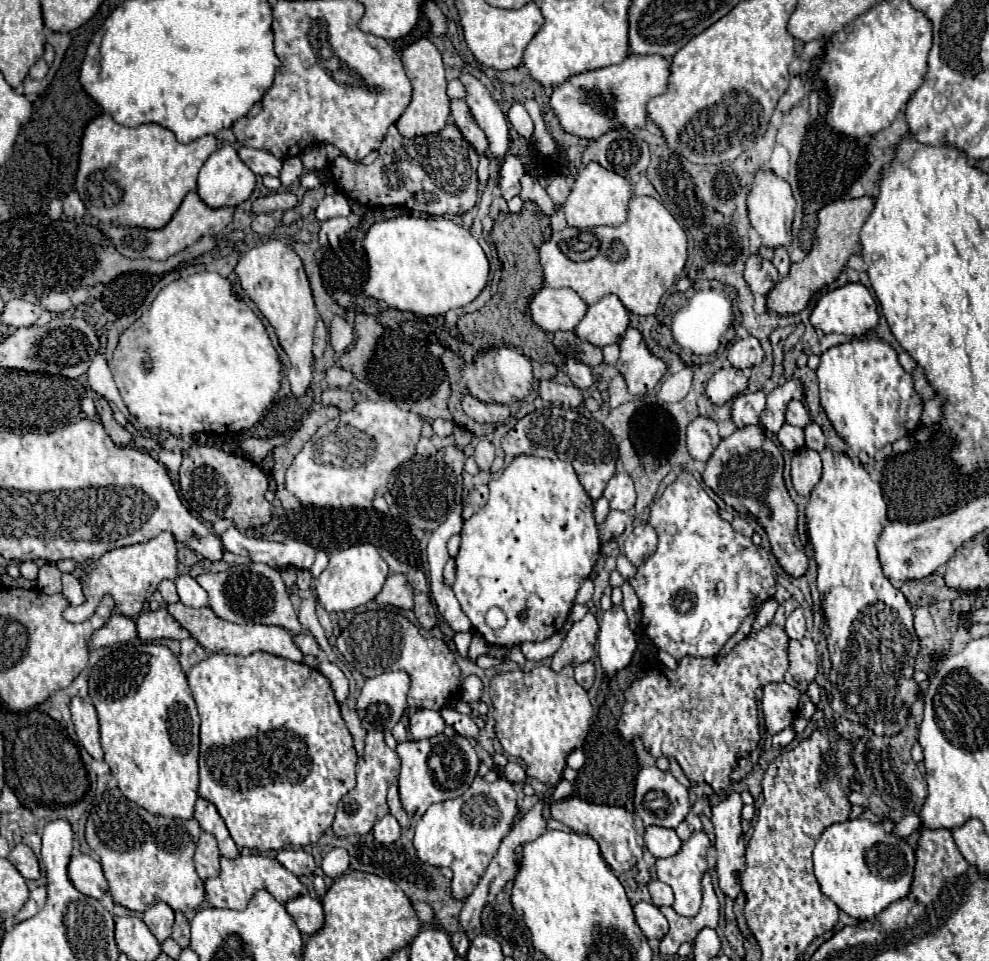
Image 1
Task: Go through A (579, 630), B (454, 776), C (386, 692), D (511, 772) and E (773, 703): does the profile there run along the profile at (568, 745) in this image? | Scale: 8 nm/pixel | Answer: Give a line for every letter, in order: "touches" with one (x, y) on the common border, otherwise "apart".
A: touches (562, 668)
B: apart
C: apart
D: touches (520, 763)
E: apart

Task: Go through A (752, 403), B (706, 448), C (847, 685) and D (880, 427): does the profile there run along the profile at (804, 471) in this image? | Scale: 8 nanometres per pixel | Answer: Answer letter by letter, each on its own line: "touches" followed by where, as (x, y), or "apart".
A: apart
B: apart
C: touches (821, 475)
D: apart

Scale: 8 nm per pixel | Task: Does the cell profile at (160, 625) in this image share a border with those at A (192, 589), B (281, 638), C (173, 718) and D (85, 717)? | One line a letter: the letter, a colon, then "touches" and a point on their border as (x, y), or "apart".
A: apart
B: touches (177, 621)
C: touches (149, 641)
D: apart

